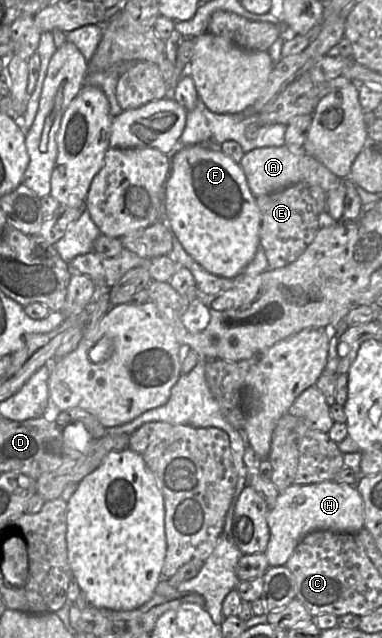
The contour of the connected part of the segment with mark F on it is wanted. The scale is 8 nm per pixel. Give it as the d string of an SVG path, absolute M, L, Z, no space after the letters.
M194 144L178 146L170 155L170 172L164 186L164 221L168 225L174 237L176 237L185 251L191 255L204 269L212 274L234 278L238 276L254 259L259 247L259 235L261 227L261 214L256 203L256 196L249 188L246 176L239 163L225 155L219 148L207 144Z

